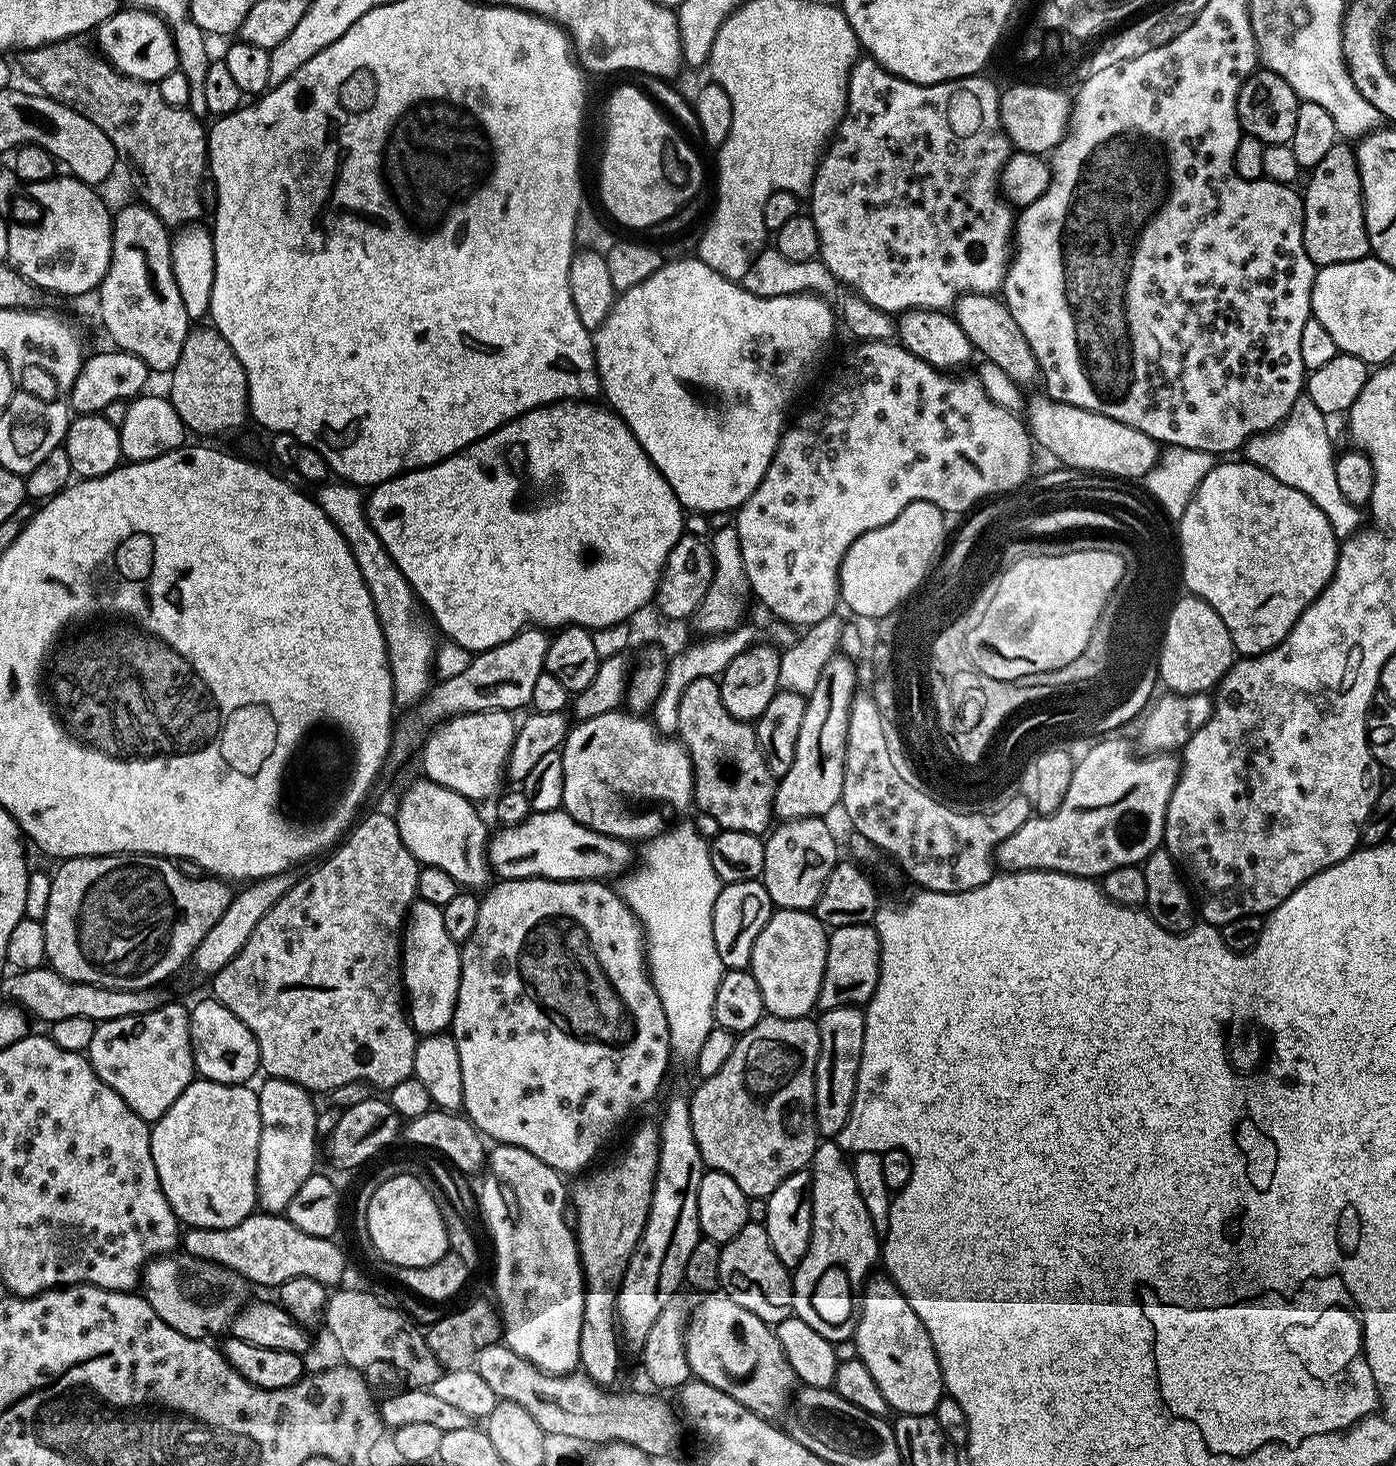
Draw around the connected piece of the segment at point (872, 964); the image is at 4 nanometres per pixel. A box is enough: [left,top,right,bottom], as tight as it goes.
[816,924,880,1012]

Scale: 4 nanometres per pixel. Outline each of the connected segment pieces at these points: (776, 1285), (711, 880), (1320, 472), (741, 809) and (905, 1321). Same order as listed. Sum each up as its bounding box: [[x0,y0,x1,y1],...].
[[720,1223,792,1326],[618,822,726,1062],[1242,394,1361,538],[677,677,777,834],[855,1275,945,1416]]

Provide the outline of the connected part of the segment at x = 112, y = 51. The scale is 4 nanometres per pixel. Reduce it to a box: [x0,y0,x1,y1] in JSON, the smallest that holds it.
[95,6,178,82]

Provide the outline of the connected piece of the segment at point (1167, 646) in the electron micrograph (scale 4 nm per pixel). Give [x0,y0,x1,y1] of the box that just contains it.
[1158,594,1234,696]

